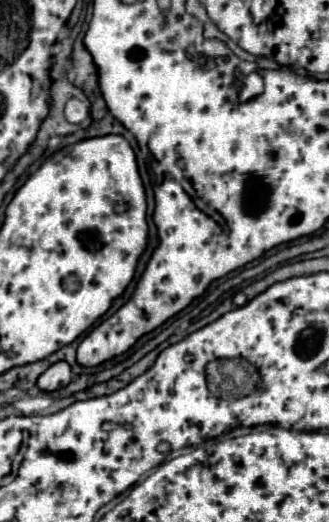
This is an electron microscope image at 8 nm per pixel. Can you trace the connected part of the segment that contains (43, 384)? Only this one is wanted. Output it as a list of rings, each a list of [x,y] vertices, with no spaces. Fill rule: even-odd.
[[[60,361],[60,363],[54,363],[52,367],[48,367],[40,377],[38,377],[38,389],[40,391],[58,391],[62,387],[66,387],[70,383],[72,375],[70,375],[70,365]]]

